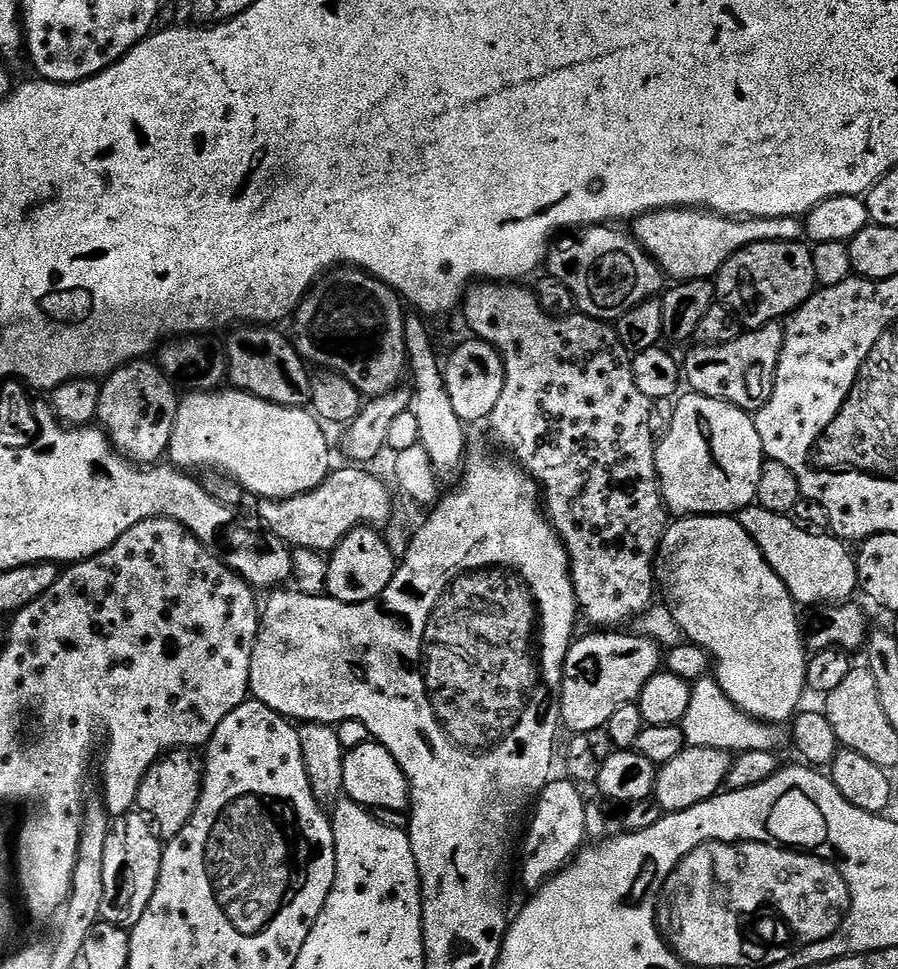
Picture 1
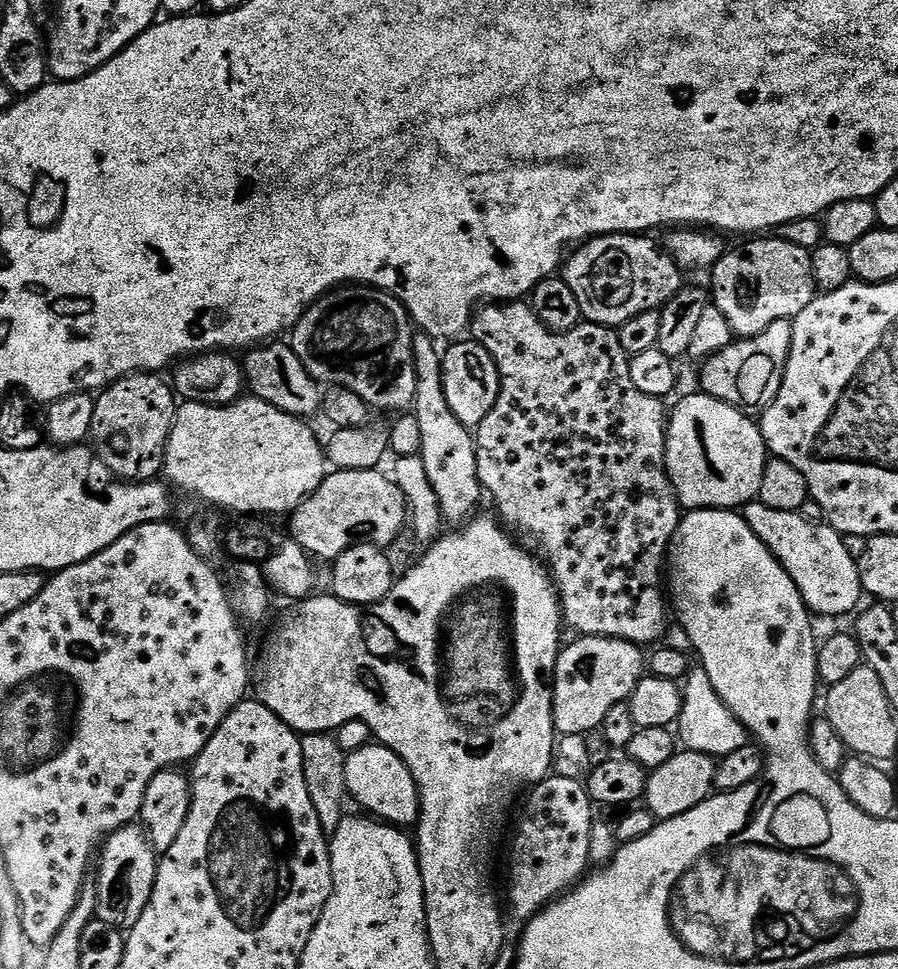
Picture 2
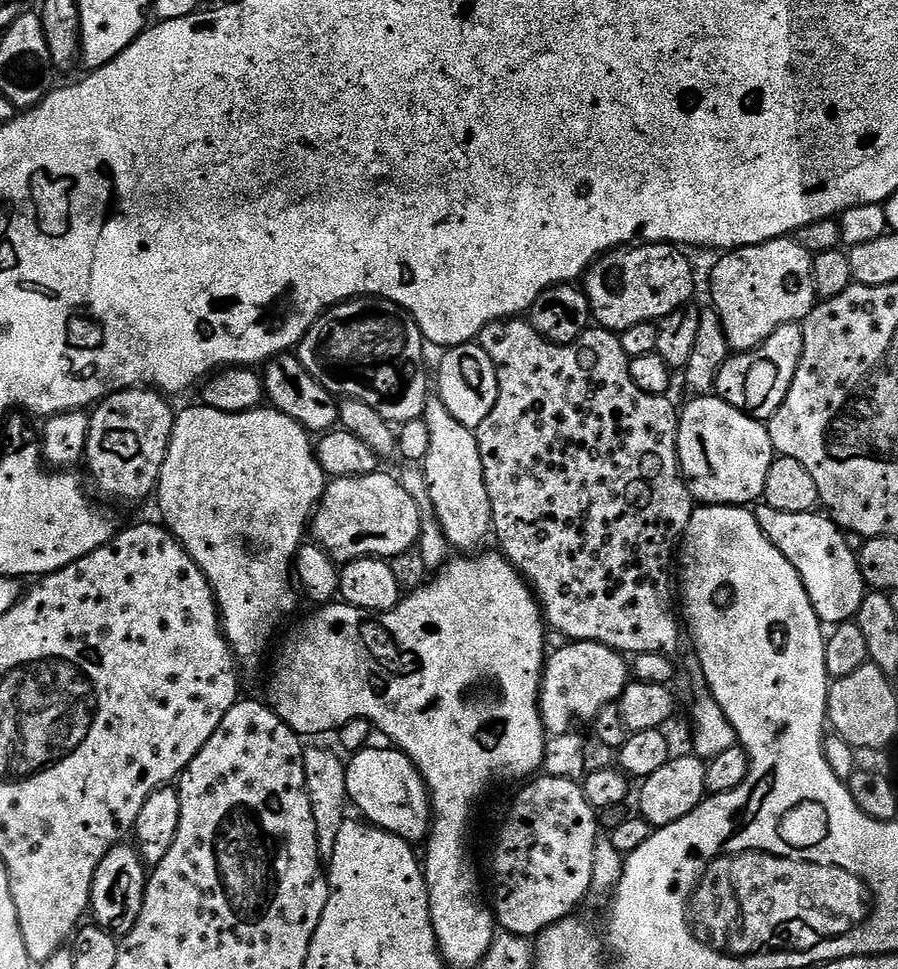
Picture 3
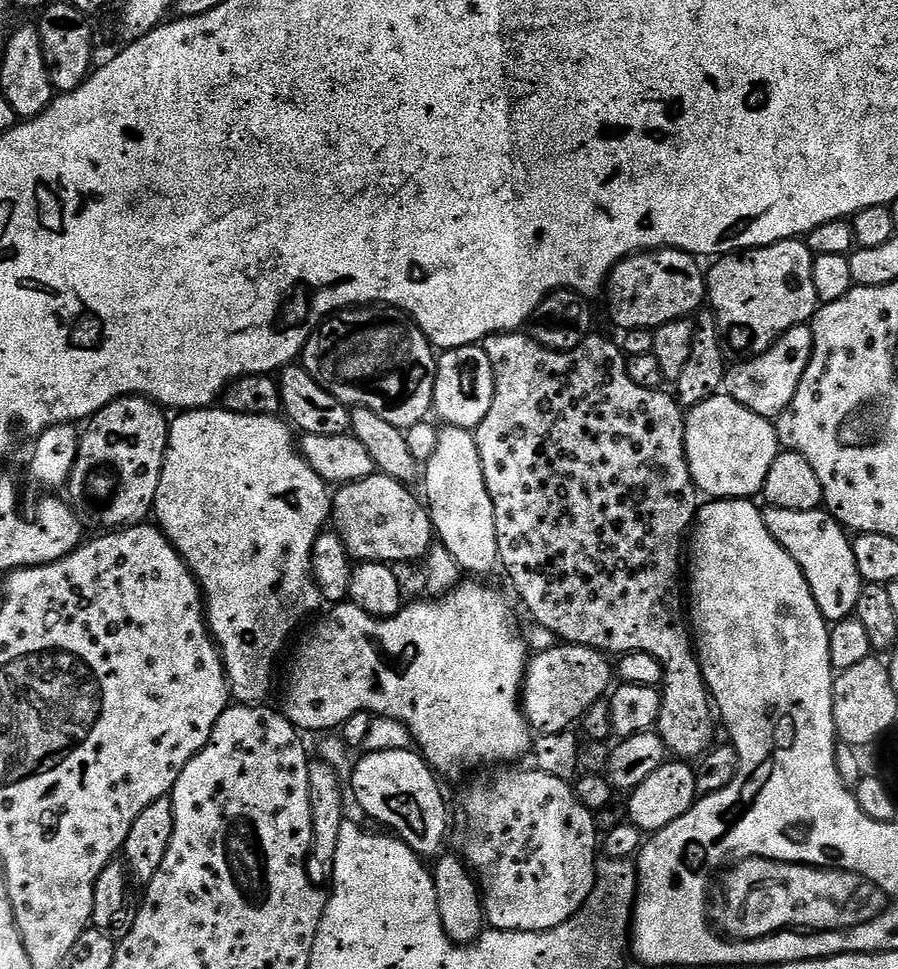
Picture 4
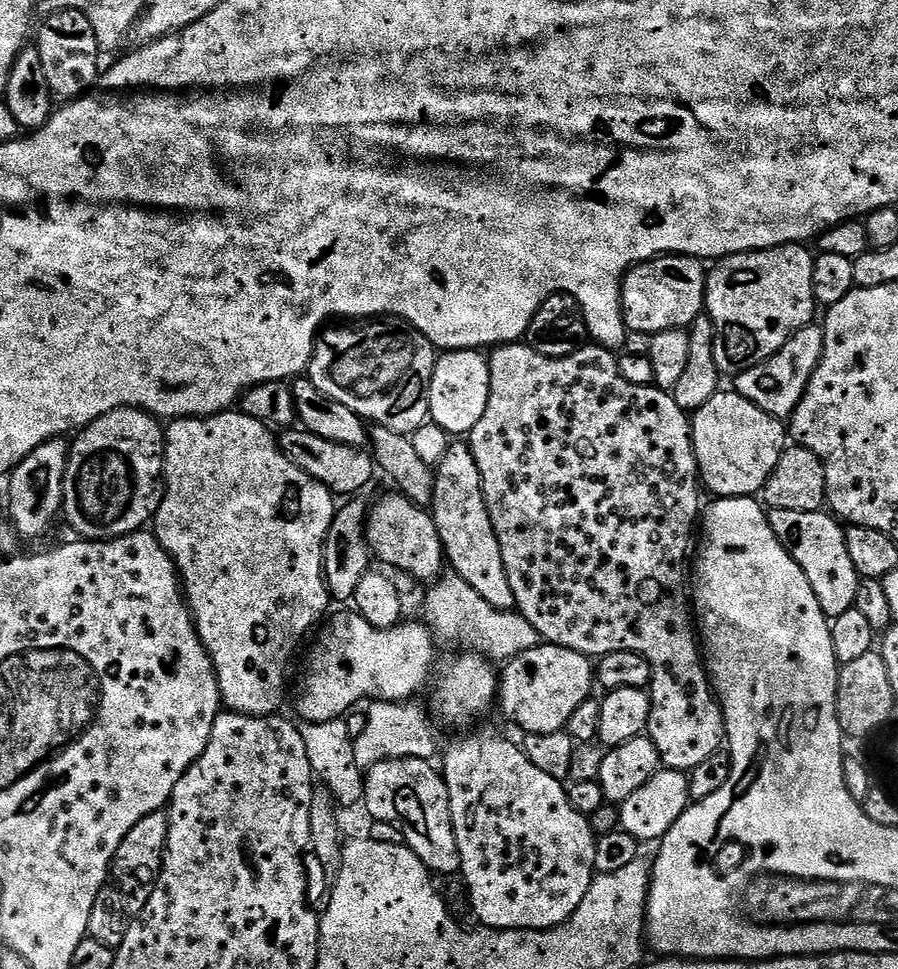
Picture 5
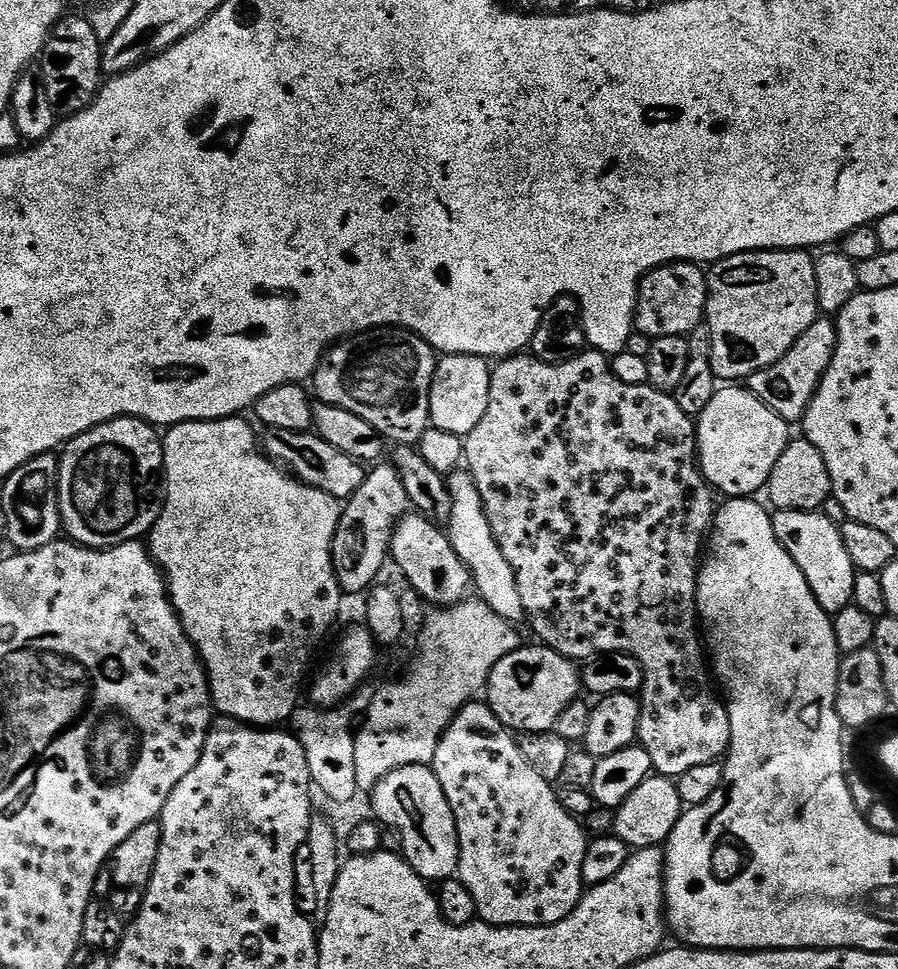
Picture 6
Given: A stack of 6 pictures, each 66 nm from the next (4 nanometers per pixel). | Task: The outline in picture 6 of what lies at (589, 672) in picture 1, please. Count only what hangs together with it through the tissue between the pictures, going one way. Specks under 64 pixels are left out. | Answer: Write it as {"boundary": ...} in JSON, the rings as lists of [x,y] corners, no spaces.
{"boundary":[[[522,646],[506,654],[506,658],[492,668],[488,679],[488,707],[494,710],[505,728],[516,734],[553,731],[562,710],[582,692],[582,676],[577,665],[567,656],[558,654],[555,648],[539,647]]]}

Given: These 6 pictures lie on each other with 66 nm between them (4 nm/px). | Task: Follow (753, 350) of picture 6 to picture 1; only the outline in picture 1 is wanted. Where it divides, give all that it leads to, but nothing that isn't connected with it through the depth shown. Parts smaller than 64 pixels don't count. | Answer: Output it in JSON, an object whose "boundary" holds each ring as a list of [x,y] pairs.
{"boundary":[[[782,241],[747,244],[720,268],[714,280],[717,297],[740,319],[745,329],[763,328],[765,324],[787,317],[817,291],[812,248],[803,246],[800,242]]]}

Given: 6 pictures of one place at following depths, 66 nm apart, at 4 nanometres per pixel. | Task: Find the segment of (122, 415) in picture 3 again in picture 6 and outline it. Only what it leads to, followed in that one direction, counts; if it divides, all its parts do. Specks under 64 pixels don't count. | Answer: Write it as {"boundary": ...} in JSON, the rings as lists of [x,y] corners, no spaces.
{"boundary":[[[120,416],[116,420],[111,420],[105,424],[94,426],[86,434],[68,441],[63,445],[62,453],[59,457],[60,462],[60,519],[62,528],[65,533],[75,543],[84,545],[85,548],[113,548],[119,544],[125,544],[131,540],[140,540],[147,537],[152,531],[152,527],[158,522],[162,514],[164,505],[165,489],[162,487],[161,473],[164,470],[164,441],[161,433],[153,425],[148,424],[145,420],[139,420],[137,416]]]}

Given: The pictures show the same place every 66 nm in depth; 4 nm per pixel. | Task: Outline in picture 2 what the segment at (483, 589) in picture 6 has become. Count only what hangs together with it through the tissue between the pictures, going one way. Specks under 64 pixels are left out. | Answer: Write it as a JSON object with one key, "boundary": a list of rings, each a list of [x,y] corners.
{"boundary":[[[417,331],[414,338],[415,374],[418,375],[418,390],[412,407],[412,414],[418,418],[421,427],[422,450],[420,457],[426,468],[428,480],[438,496],[443,519],[447,522],[465,523],[475,515],[475,508],[482,497],[480,480],[477,479],[477,458],[475,437],[469,427],[453,413],[446,398],[441,351],[437,350],[435,339],[429,334]]]}

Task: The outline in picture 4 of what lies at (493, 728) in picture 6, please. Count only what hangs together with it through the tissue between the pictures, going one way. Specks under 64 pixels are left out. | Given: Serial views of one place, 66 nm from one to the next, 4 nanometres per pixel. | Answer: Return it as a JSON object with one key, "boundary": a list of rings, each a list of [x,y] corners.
{"boundary":[[[520,766],[501,767],[496,777],[488,770],[471,777],[468,789],[460,796],[460,813],[454,816],[454,836],[460,839],[459,851],[478,881],[485,921],[497,932],[545,932],[575,916],[596,885],[597,817],[582,806],[569,781],[537,770],[523,772],[516,767]]]}

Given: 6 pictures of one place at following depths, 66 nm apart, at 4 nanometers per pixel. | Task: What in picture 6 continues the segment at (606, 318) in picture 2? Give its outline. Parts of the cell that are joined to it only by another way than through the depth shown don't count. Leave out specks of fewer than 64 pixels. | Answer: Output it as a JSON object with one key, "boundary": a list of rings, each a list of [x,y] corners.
{"boundary":[[[663,264],[640,282],[634,328],[653,340],[667,336],[687,337],[699,324],[705,323],[707,311],[708,278],[705,269],[698,264]]]}

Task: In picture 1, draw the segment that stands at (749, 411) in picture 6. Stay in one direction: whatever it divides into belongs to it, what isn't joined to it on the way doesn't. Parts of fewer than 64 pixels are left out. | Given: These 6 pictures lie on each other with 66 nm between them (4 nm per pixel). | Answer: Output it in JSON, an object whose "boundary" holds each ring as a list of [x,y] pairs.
{"boundary":[[[695,394],[687,395],[681,395],[675,401],[676,409],[672,412],[668,433],[659,437],[656,446],[656,479],[660,482],[664,507],[676,518],[739,514],[743,508],[756,503],[758,482],[766,459],[756,421],[744,409],[735,408],[733,404]]]}

